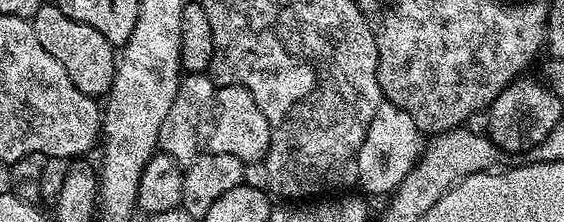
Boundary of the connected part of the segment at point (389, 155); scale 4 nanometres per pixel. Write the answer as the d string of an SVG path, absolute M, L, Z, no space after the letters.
M383 102L376 114L372 114L372 122L368 122L368 134L364 134L364 142L360 142L358 151L358 183L367 197L389 197L408 178L412 166L416 166L424 147L424 133L412 122L409 114L404 114L400 106Z

